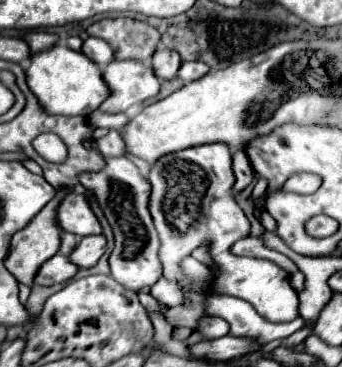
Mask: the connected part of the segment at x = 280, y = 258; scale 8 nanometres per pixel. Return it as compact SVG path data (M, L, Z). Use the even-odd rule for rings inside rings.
M247 237L247 239L241 239L237 241L231 251L235 255L243 255L243 257L259 257L259 259L269 259L273 263L277 263L279 267L285 267L286 271L293 271L293 273L298 271L297 266L288 258L275 251L275 249L269 249L263 245L261 239L255 239L255 237Z

